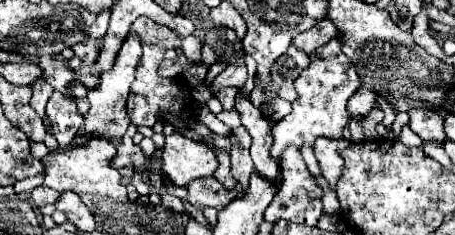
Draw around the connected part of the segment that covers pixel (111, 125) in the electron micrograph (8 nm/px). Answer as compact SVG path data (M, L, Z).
M129 34L117 54L117 60L115 60L115 66L113 70L109 72L103 72L101 74L101 84L93 90L89 90L87 94L87 100L91 104L87 116L85 116L85 124L79 128L77 136L87 136L87 134L101 134L105 138L111 138L111 140L119 140L127 128L131 126L131 120L129 120L129 114L127 114L127 96L129 96L129 88L135 80L135 70L137 70L137 64L141 60L141 40L137 34Z

